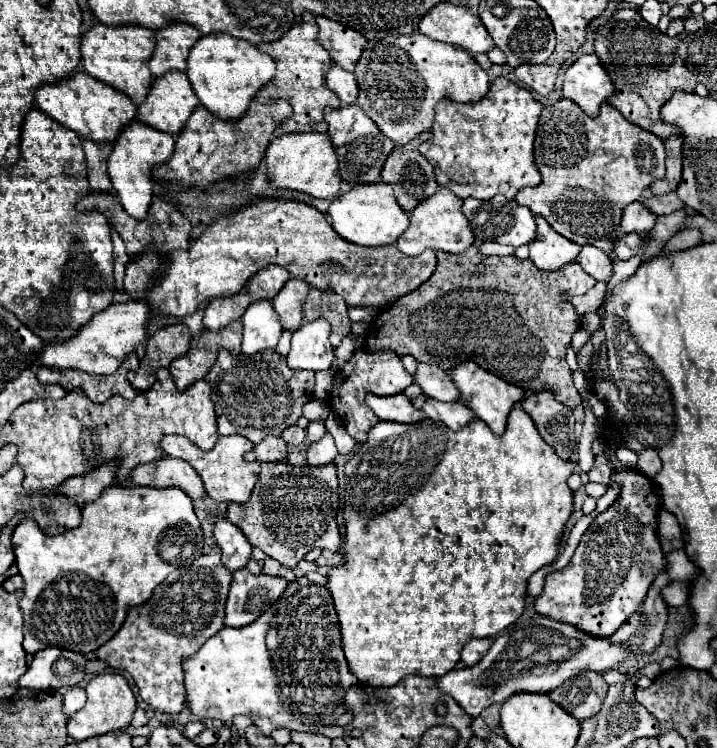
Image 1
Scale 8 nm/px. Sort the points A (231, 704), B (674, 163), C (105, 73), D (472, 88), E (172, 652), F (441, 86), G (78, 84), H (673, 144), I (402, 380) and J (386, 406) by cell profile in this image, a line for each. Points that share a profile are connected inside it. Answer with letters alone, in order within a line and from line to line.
A
B H
C
D F
E
G
I
J

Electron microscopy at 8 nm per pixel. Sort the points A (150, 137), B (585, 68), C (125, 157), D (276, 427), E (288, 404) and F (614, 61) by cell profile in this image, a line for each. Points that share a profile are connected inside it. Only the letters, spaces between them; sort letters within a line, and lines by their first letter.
A C
B
D E
F

